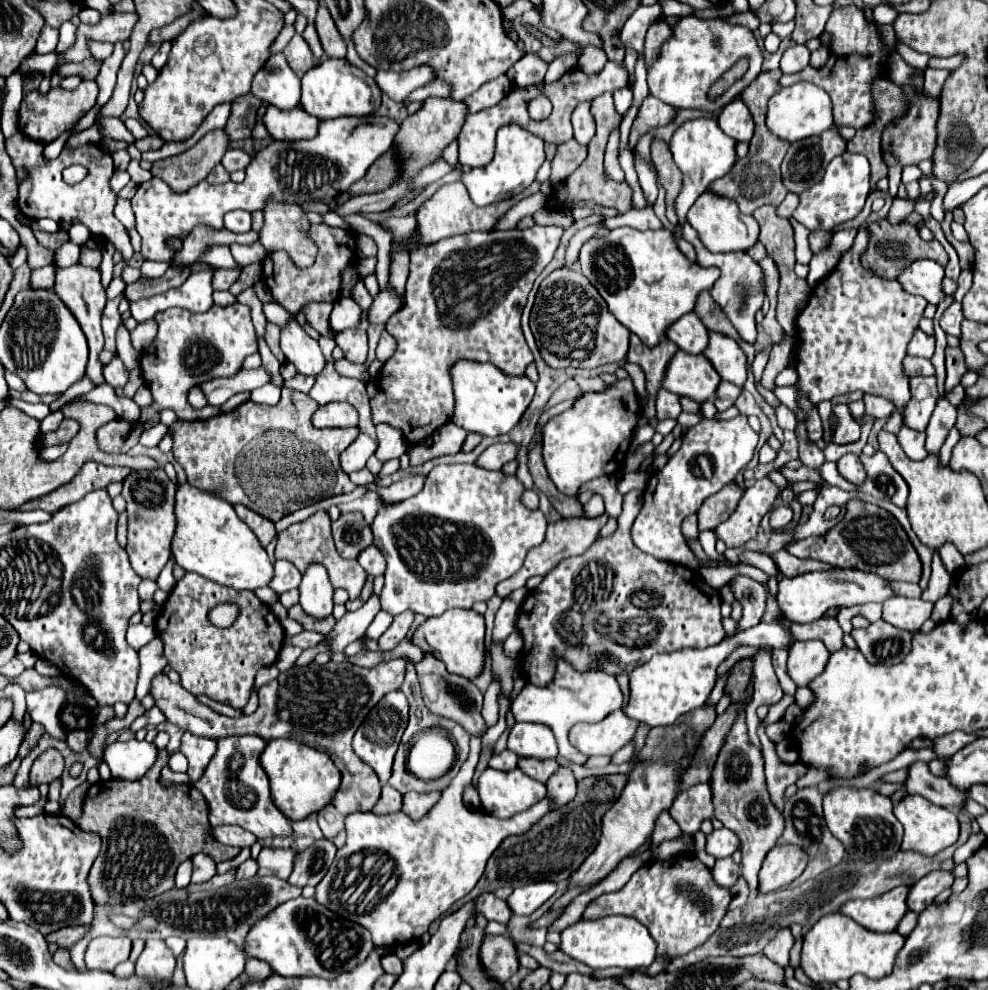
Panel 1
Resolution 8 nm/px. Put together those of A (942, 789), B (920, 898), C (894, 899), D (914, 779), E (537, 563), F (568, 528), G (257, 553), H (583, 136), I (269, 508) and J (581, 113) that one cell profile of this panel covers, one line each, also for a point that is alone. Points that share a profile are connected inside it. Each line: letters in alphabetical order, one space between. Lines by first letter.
A D
B
C
E F
G
H J
I

